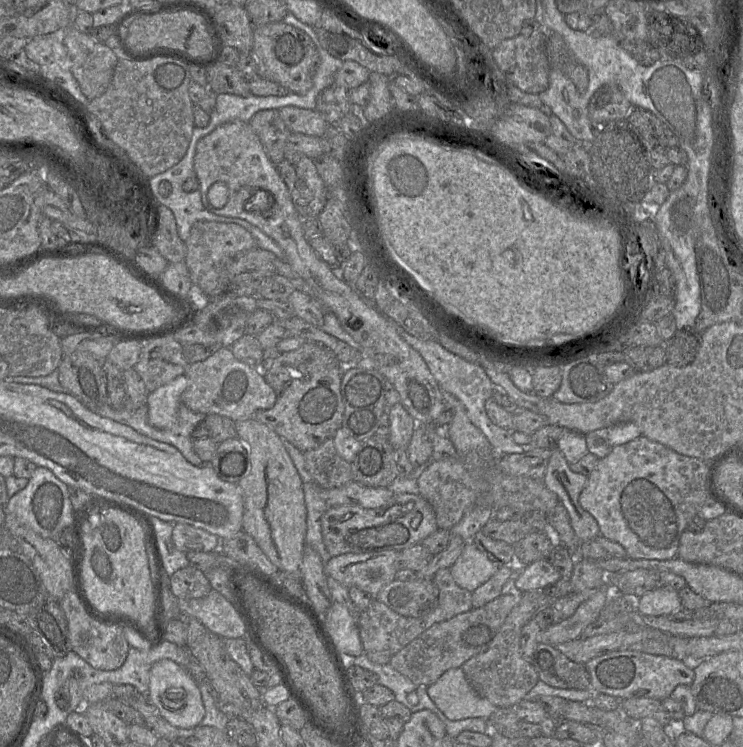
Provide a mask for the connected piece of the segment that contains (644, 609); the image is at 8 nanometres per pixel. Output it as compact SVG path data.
M658 585L635 599L635 611L643 616L662 616L679 611L682 607L679 591Z

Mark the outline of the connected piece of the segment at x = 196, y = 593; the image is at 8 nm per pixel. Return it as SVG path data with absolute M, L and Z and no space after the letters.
M189 565L170 576L170 587L175 597L182 602L202 598L212 591L204 572Z

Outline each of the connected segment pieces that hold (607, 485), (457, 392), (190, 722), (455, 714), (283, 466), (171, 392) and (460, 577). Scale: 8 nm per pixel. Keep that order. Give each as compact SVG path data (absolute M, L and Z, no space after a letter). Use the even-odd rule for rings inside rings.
M641 435L612 447L607 456L598 460L579 496L579 503L595 518L600 534L620 544L626 550L628 558L670 560L678 555L680 538L689 521L699 513L709 498L706 475L707 461L682 455Z
M395 321L392 325L398 334L422 356L440 389L451 393L463 403L469 419L486 436L495 453L498 455L522 454L528 449L513 441L512 431L495 425L489 419L485 410L485 402L493 394L493 382L479 364L471 363L450 352L436 340L422 340L409 334Z
M162 659L152 665L147 699L159 709L162 718L178 728L197 727L201 725L205 716L205 708L198 683L186 668L170 659Z
M462 668L444 672L427 688L430 699L450 720L488 719L497 709L471 686Z
M253 418L235 421L235 427L237 437L249 449L251 461L248 475L238 483L244 501L242 530L253 537L280 571L299 574L307 530L303 481L282 438L273 429Z
M183 374L148 394L146 405L151 426L169 429L176 423L181 396L187 385L188 380Z
M472 541L465 542L457 560L449 567L455 583L470 592L488 581L499 569Z

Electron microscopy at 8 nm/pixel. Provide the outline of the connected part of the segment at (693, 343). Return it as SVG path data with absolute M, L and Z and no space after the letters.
M693 327L677 330L670 340L664 342L666 364L682 367L693 362L700 347L701 334Z

